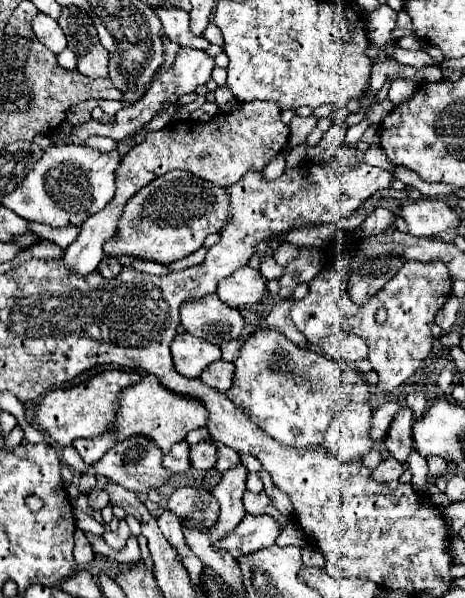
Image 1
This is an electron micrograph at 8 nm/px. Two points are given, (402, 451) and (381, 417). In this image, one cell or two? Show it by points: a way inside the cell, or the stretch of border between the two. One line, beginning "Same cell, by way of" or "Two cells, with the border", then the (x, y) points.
Two cells, with the border (384, 439), (388, 427), (390, 427), (390, 423), (392, 422), (393, 416), (401, 409), (401, 406), (403, 404)

